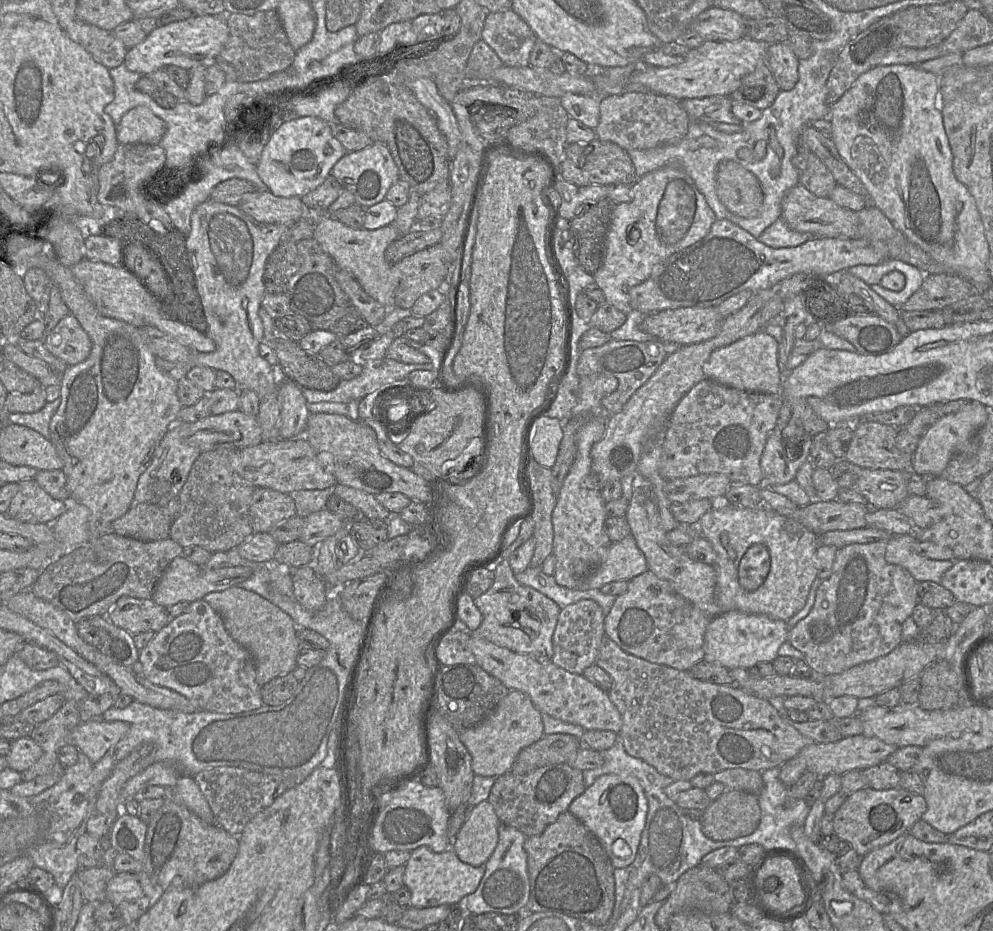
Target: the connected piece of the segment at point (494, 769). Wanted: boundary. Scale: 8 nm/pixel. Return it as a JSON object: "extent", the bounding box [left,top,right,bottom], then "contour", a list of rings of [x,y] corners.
{"extent":[459,690,544,777],"contour":[[[511,690],[497,708],[480,724],[459,729],[459,739],[472,757],[474,775],[499,777],[509,772],[520,751],[544,736],[540,711],[522,691]]]}

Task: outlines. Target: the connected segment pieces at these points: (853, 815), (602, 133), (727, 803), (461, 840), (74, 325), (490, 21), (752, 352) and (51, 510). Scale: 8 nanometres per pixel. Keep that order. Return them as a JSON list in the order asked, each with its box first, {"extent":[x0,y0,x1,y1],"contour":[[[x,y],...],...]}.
[{"extent":[833,787,927,857],"contour":[[[865,787],[849,794],[833,815],[834,835],[850,844],[861,857],[908,832],[927,809],[926,800],[900,787],[875,790]]]},{"extent":[594,92,689,151],"contour":[[[630,92],[600,100],[599,123],[594,131],[599,140],[613,142],[626,151],[646,150],[679,143],[688,132],[689,122],[678,100],[653,92]]]},{"extent":[702,790,760,841],"contour":[[[725,790],[703,811],[702,831],[711,840],[726,841],[752,834],[760,823],[757,795]]]},{"extent":[451,801,501,866],"contour":[[[482,801],[471,811],[451,847],[458,858],[472,866],[485,865],[498,843],[501,824],[492,805]]]},{"extent":[43,314,92,366],"contour":[[[71,314],[60,320],[54,329],[45,335],[43,343],[54,357],[67,366],[85,361],[92,348],[88,334]]]},{"extent":[482,9,538,65],"contour":[[[512,9],[487,14],[482,39],[504,65],[530,65],[530,53],[538,41],[531,27]]]},{"extent":[703,330,783,394],"contour":[[[760,330],[714,350],[703,365],[706,379],[747,392],[781,394],[783,375],[778,368],[778,342]]]},{"extent":[7,479,68,524],"contour":[[[27,479],[18,483],[18,491],[12,498],[7,514],[20,521],[52,524],[67,508],[68,503],[65,500],[51,497],[38,485],[35,479]]]}]

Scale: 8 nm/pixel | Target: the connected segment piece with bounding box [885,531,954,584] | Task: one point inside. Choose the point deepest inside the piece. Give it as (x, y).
(901, 550)

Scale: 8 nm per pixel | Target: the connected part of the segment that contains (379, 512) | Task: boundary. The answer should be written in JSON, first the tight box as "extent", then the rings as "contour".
{"extent":[334,484,391,521],"contour":[[[340,484],[334,486],[334,494],[355,507],[365,518],[387,521],[391,516],[391,513],[372,494]]]}

